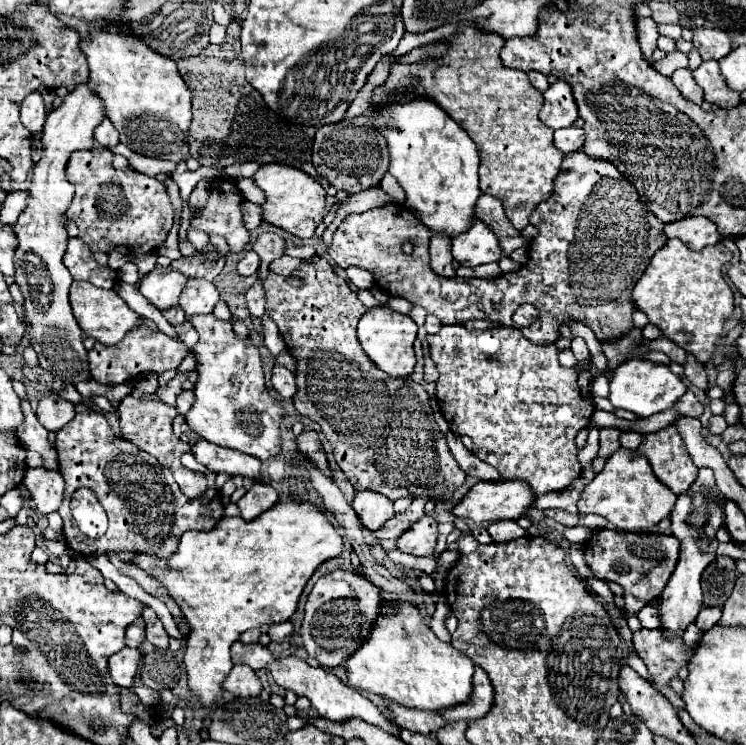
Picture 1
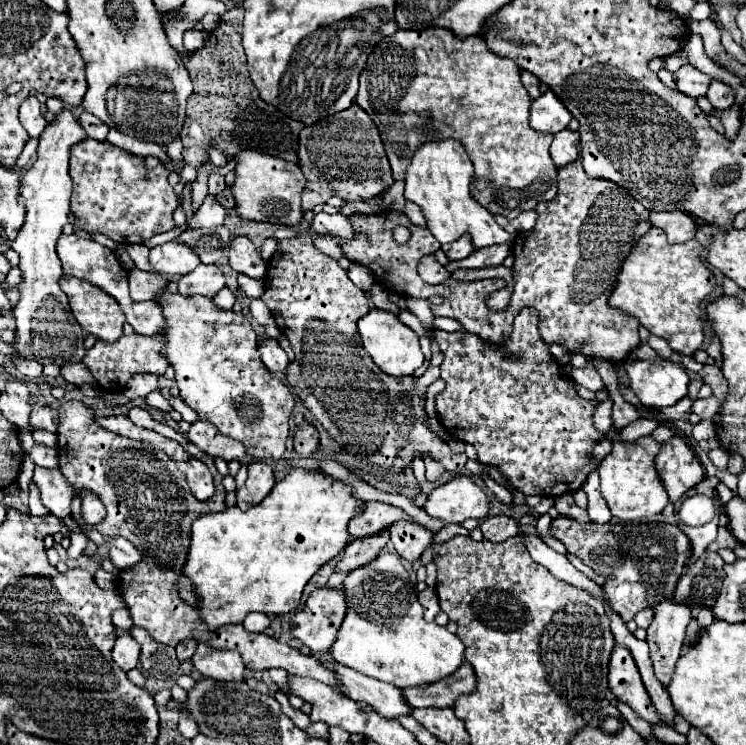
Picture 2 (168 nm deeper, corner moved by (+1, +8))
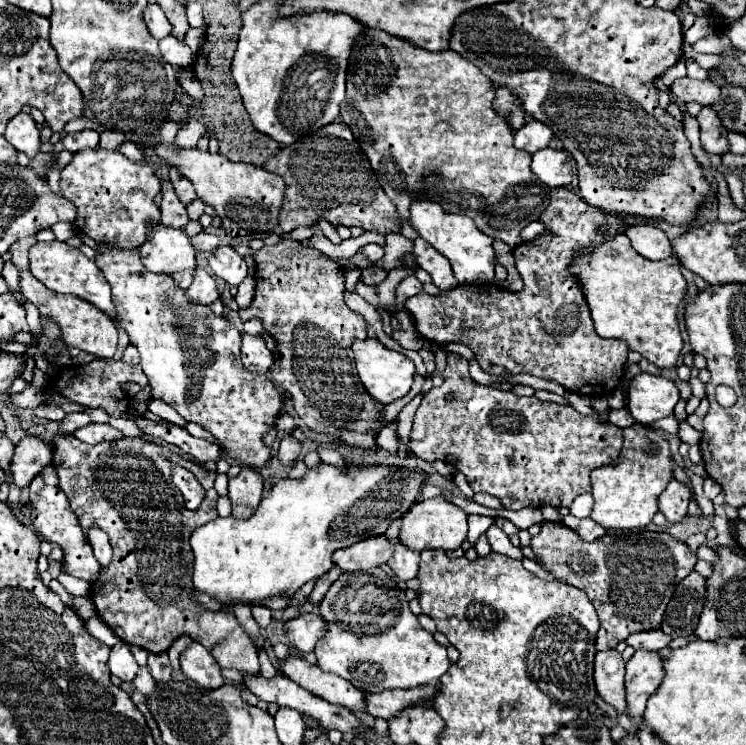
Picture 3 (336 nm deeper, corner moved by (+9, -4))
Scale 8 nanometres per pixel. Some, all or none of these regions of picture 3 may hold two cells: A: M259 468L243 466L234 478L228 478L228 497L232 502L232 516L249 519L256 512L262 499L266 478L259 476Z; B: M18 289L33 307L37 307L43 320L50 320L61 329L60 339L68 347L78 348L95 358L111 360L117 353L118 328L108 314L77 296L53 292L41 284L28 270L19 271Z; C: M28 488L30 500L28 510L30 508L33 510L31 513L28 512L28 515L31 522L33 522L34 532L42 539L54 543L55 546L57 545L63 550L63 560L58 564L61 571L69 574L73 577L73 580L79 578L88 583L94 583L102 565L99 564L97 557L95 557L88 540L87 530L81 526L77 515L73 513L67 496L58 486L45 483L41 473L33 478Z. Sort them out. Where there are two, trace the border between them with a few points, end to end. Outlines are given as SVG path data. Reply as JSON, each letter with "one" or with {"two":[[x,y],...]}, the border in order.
{"A":"one","B":"one","C":"one"}

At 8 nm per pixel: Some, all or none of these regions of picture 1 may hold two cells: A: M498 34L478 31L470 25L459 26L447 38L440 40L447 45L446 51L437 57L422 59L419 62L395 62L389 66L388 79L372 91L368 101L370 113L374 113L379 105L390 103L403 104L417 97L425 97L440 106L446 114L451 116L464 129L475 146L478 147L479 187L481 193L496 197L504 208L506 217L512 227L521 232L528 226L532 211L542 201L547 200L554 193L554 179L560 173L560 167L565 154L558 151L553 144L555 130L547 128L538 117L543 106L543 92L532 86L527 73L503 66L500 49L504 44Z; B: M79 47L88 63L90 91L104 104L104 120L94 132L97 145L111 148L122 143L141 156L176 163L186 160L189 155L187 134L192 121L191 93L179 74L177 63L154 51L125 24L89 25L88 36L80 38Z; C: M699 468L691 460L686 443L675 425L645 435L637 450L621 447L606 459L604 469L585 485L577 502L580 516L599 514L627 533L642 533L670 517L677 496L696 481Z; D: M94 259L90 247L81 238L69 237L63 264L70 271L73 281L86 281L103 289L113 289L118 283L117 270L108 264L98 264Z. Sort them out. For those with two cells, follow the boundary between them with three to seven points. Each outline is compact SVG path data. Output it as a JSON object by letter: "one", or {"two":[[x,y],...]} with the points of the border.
{"A":"one","B":{"two":[[105,116],[118,133],[119,142]]},"C":{"two":[[636,450],[647,459],[653,473],[676,497]]},"D":"one"}

